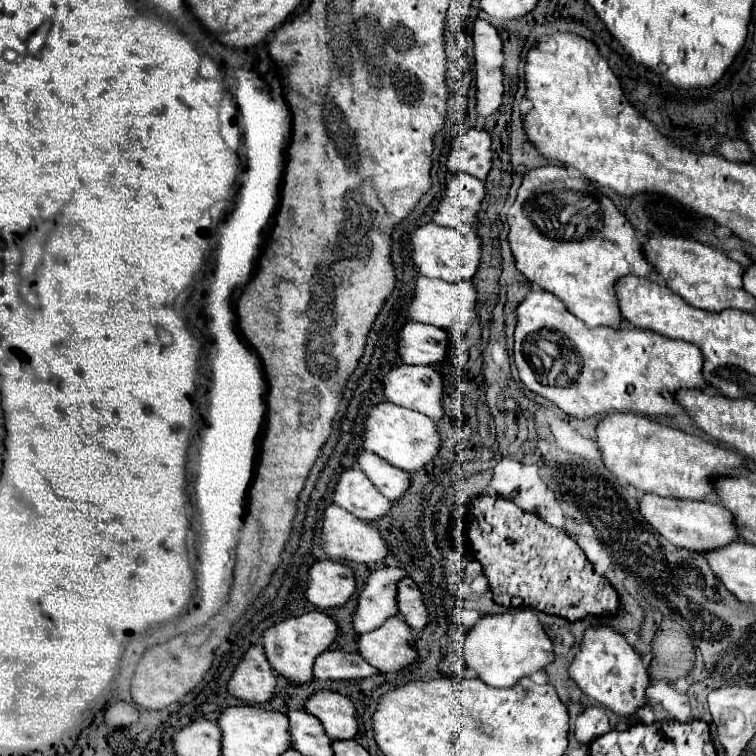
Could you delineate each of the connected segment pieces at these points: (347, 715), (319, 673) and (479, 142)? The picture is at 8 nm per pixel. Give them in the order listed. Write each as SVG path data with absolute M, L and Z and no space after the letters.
M319 690L309 696L305 710L317 720L321 720L331 740L355 738L357 734L355 706L343 694L331 690Z
M327 650L317 656L313 676L321 680L357 680L377 674L359 654L347 654L341 650Z
M469 128L457 136L451 144L447 166L451 172L467 172L479 180L485 180L491 170L491 136L485 130Z

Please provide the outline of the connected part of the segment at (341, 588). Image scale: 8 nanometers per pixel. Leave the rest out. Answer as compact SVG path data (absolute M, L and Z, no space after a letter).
M317 560L309 566L305 598L315 608L335 608L345 604L355 592L355 578L351 568L333 562Z

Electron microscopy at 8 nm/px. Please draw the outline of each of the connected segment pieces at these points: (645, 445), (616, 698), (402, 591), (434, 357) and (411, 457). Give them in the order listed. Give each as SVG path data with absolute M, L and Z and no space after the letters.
M607 414L597 422L595 430L597 446L601 450L601 460L605 468L641 492L653 492L659 496L673 498L707 500L713 494L709 482L713 474L747 474L743 466L743 456L739 456L737 452L719 448L699 436L685 434L677 428L665 426L641 414Z
M595 622L593 626L585 628L579 652L569 666L569 676L589 698L611 708L615 714L633 714L647 702L645 688L649 684L649 674L645 664L641 662L641 656L619 632L609 626Z
M405 576L405 580L399 580L397 584L397 608L411 630L421 630L429 620L421 592L409 576Z
M407 322L399 330L397 354L405 364L435 364L445 358L447 332L435 326Z
M381 402L371 406L363 424L363 450L373 452L379 458L403 468L407 472L417 472L421 466L431 462L439 450L439 436L435 430L435 422L421 412L399 408L391 402Z

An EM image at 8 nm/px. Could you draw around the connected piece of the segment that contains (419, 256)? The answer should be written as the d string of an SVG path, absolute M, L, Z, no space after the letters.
M433 222L419 226L411 236L411 262L415 270L421 276L427 278L439 278L445 282L459 282L459 280L471 280L479 266L479 238L475 230L465 224L459 228L443 228Z

